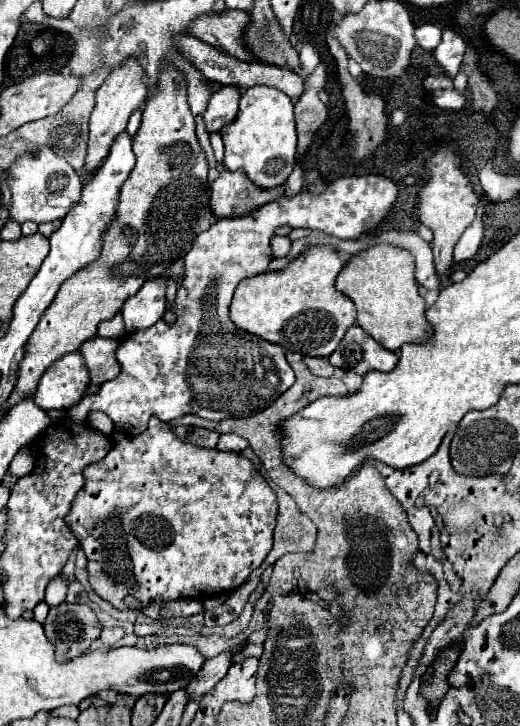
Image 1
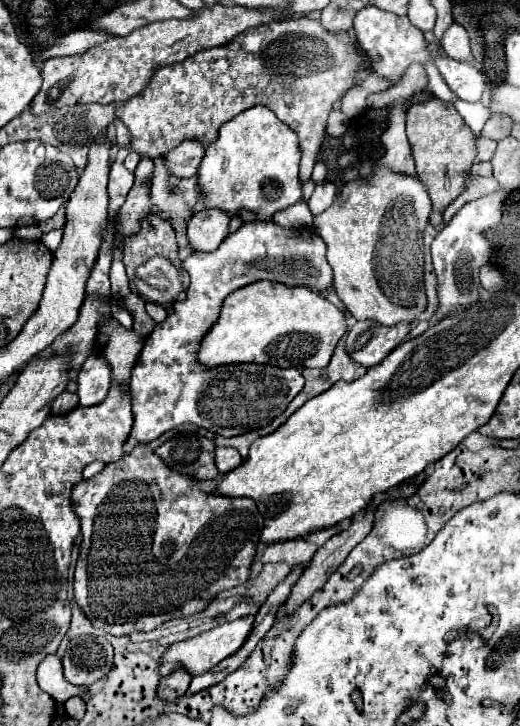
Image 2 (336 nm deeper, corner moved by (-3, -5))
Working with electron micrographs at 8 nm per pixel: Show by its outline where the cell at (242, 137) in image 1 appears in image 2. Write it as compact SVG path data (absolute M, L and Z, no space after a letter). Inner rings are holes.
M253 106L221 126L205 158L199 164L197 178L207 208L221 208L235 214L239 208L257 212L257 220L269 220L275 212L301 200L299 184L301 148L297 134L283 124L269 108Z

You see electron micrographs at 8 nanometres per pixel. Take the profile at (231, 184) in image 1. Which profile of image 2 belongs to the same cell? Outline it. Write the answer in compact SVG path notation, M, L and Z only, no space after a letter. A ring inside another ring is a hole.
M207 208L195 212L187 224L187 236L191 248L197 252L217 250L229 234L229 220L231 216L227 216L227 212L219 208Z

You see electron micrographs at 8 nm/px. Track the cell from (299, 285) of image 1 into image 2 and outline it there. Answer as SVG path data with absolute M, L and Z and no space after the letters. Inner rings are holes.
M257 280L225 298L221 316L203 338L197 358L207 368L237 362L273 364L281 368L325 368L345 334L345 312L319 292L305 286Z

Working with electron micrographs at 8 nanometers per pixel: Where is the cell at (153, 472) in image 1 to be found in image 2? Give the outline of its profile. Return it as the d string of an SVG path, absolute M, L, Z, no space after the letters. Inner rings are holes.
M147 444L135 446L133 452L125 454L119 462L107 464L93 478L81 480L79 484L75 484L73 492L71 492L71 504L73 504L73 512L81 520L81 548L79 548L77 568L75 568L75 584L73 584L75 600L85 610L85 614L91 618L93 626L101 628L107 634L123 636L123 634L131 634L131 632L149 632L171 618L197 614L197 612L205 610L219 592L235 588L239 584L245 584L251 576L251 564L257 554L259 536L263 530L263 516L259 514L257 504L249 498L229 498L229 496L221 496L221 494L213 494L213 492L203 492L201 488L197 488L197 480L193 476L179 474L179 472L173 472L171 468L167 468L163 464L163 460L159 460L157 454Z

